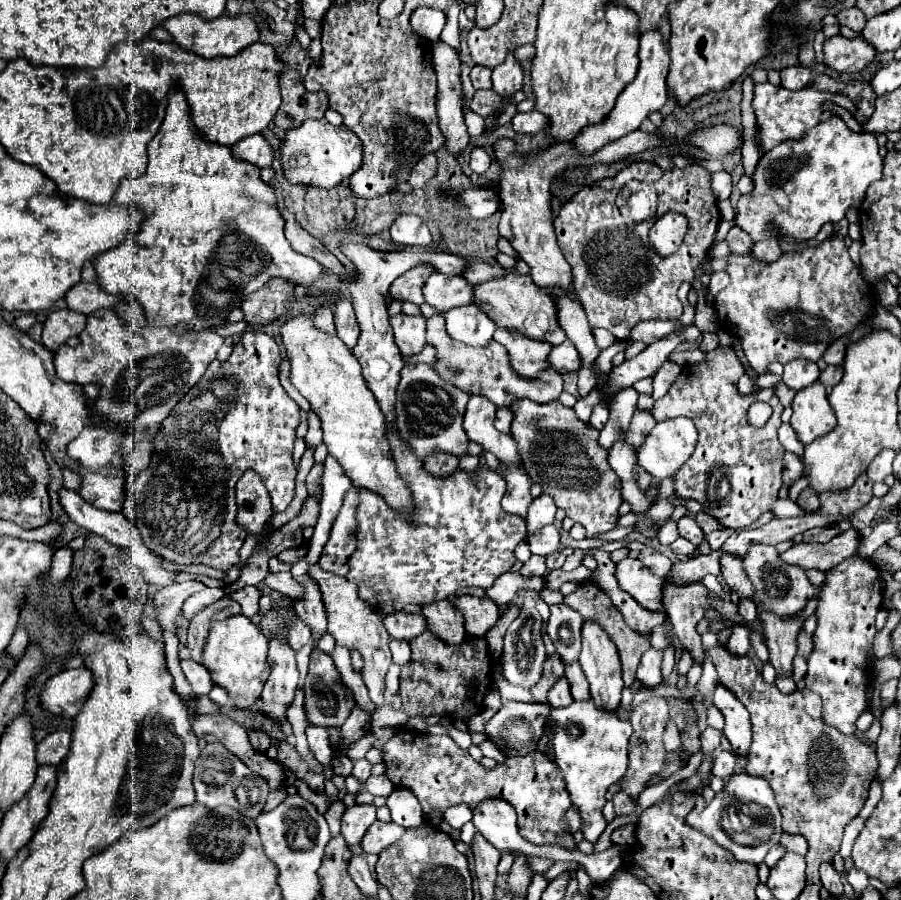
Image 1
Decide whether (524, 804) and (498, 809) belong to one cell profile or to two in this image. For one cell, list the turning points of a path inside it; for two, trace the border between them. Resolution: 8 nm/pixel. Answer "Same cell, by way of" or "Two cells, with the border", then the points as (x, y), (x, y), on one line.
Two cells, with the border (473, 808), (474, 805), (486, 799), (505, 799), (517, 811), (519, 832), (525, 840), (536, 845), (559, 845), (572, 851), (576, 849)

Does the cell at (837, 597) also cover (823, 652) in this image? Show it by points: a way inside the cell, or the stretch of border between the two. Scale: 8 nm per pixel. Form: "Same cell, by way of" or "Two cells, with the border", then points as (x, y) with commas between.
Same cell, by way of (825, 625)

